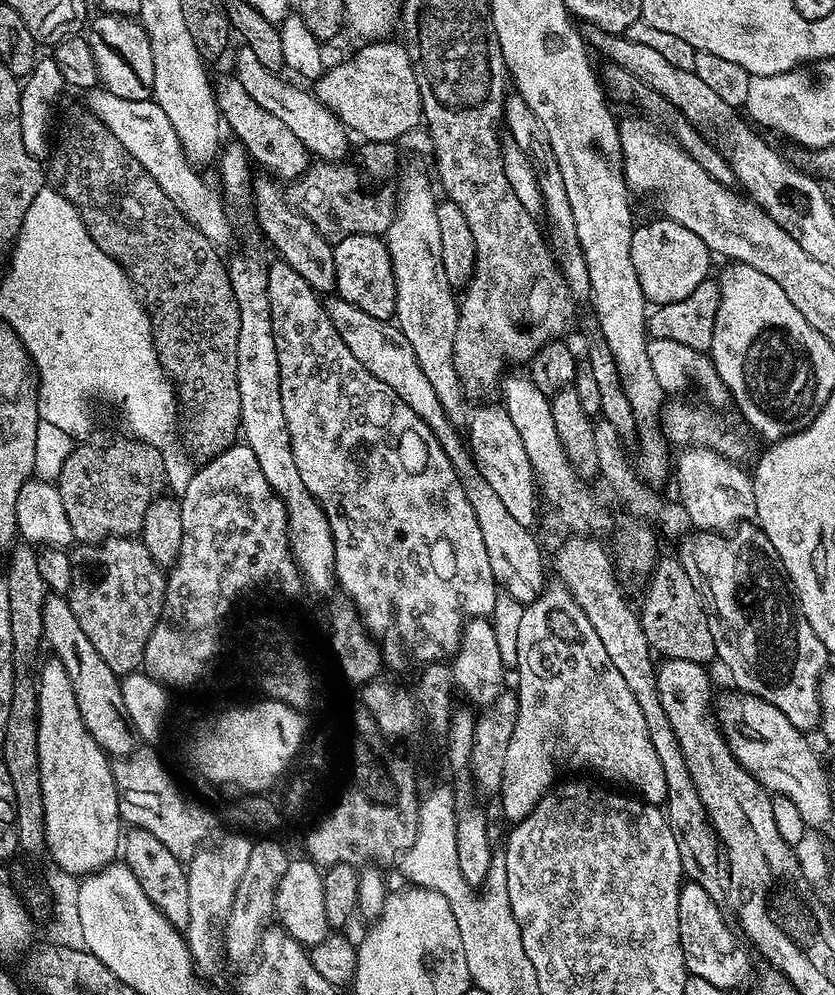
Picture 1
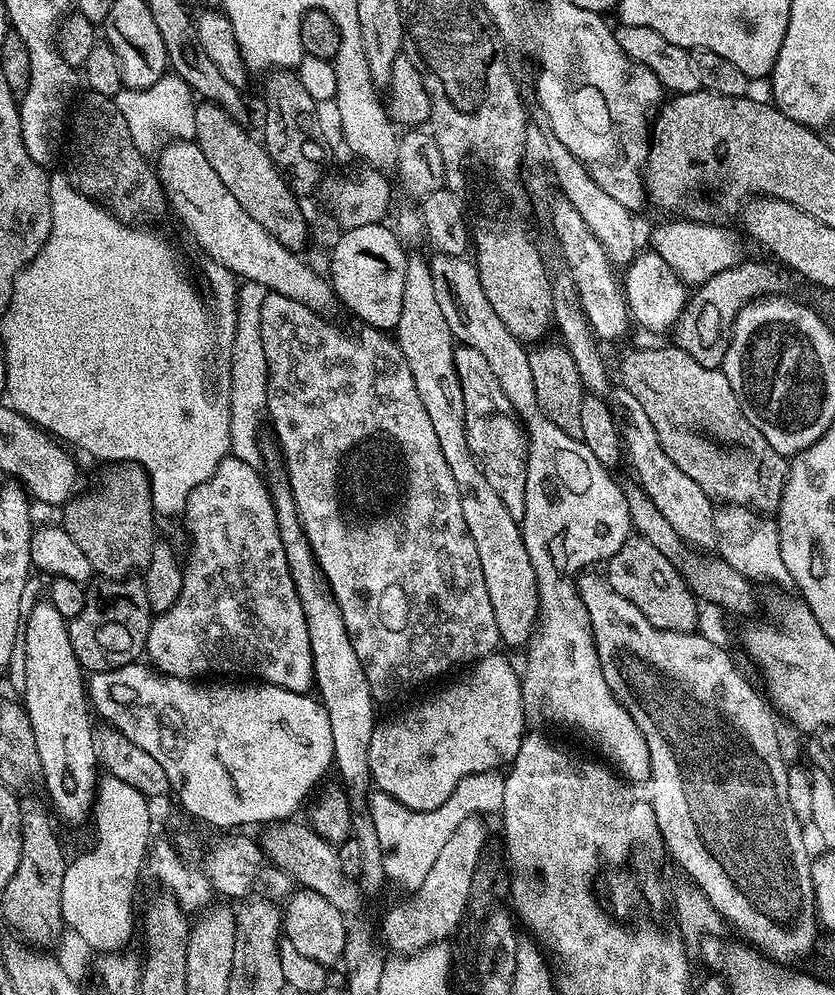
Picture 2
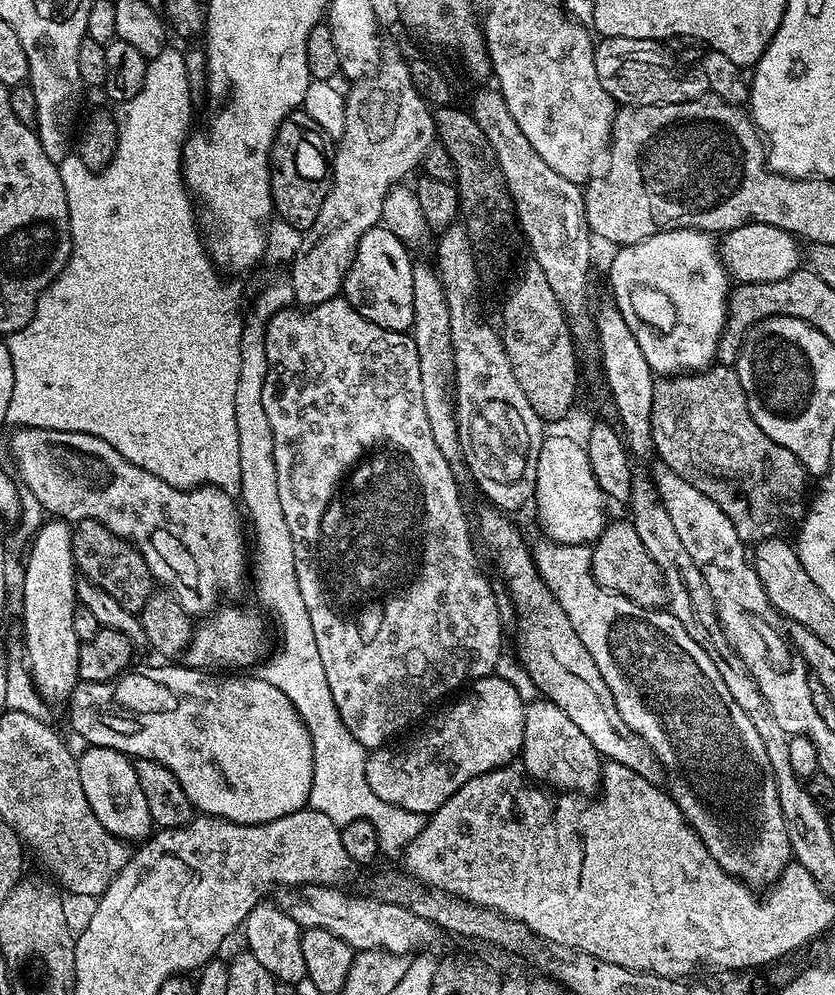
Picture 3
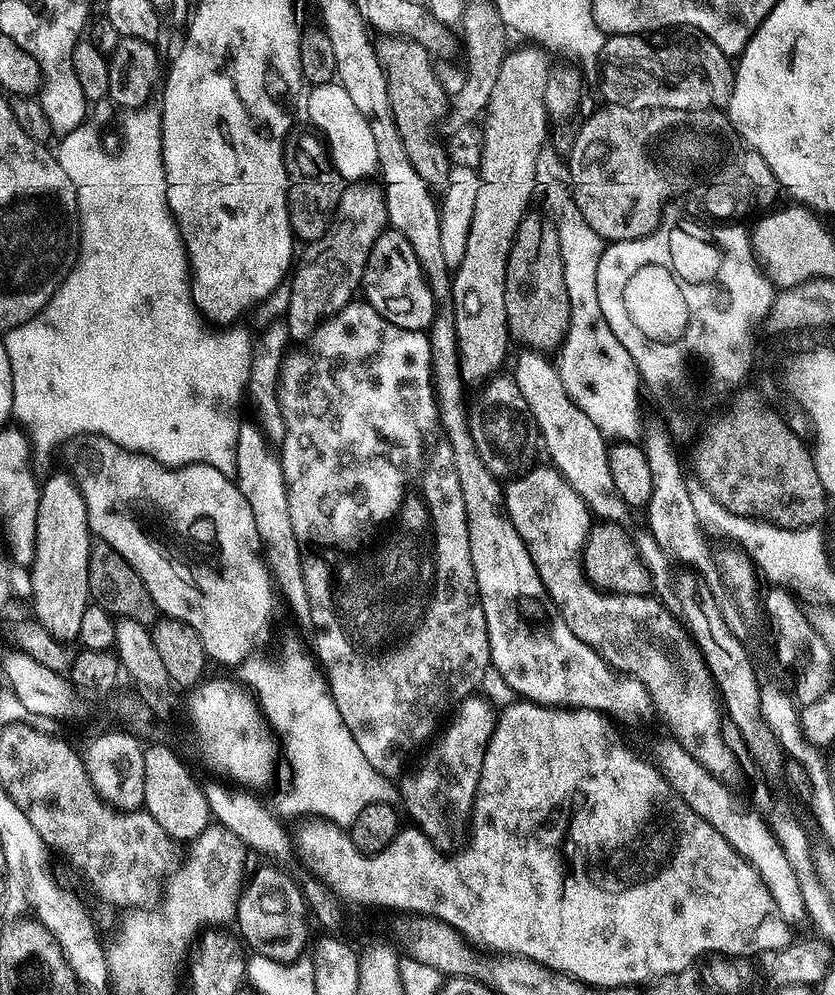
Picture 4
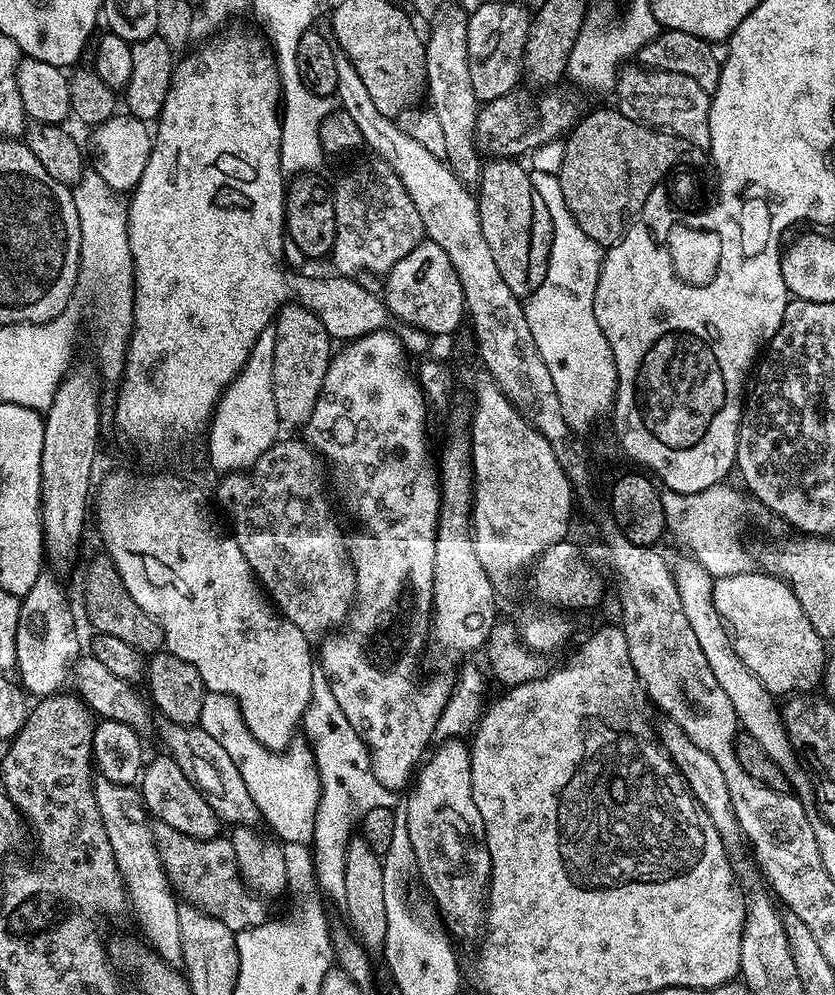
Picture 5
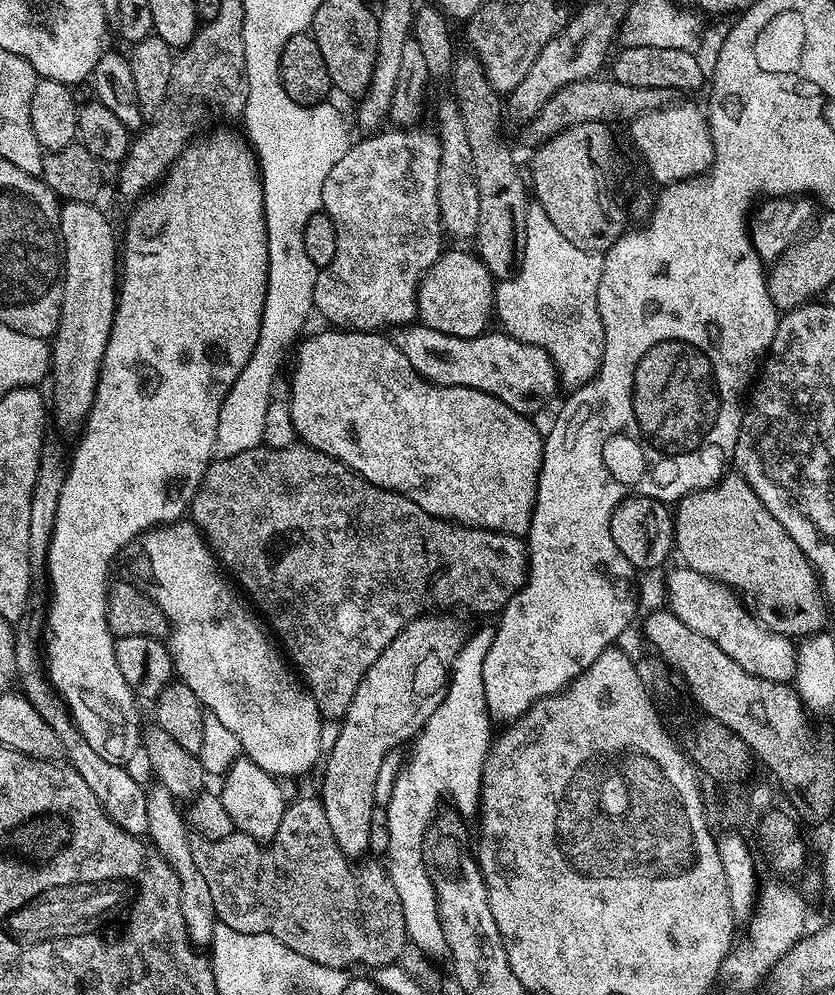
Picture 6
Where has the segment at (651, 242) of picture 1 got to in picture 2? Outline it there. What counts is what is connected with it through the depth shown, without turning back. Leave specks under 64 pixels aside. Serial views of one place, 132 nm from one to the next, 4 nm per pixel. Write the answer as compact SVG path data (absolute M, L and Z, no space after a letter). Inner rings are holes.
M672 218L669 224L660 224L652 232L651 251L657 252L670 266L670 270L685 286L705 284L714 274L722 274L722 270L730 270L730 266L741 263L740 240L724 226L716 222L700 224L696 220Z

